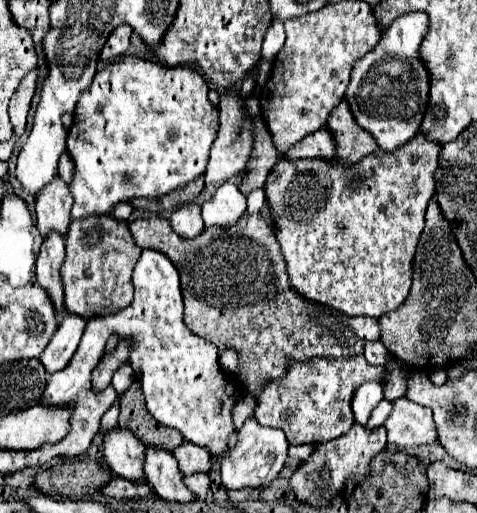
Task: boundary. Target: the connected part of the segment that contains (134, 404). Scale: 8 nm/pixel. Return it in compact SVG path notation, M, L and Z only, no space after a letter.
M135 382L119 400L121 414L119 414L119 428L131 430L145 446L149 448L163 448L171 452L173 448L183 444L183 438L173 428L165 428L157 424L147 414L145 400L141 396L141 386Z

